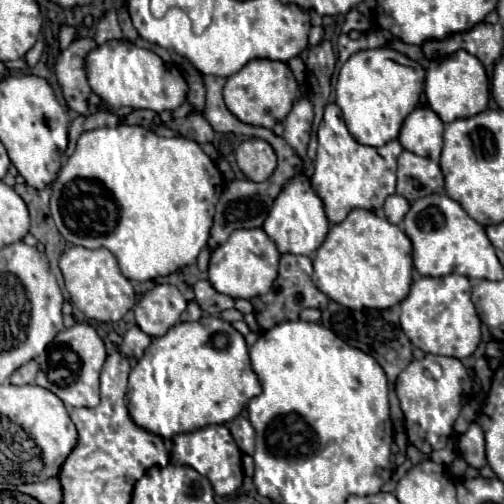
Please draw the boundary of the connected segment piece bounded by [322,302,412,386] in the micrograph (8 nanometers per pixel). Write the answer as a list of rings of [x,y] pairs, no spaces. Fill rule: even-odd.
[[[330,302],[322,310],[322,324],[330,330],[336,332],[344,342],[352,344],[354,348],[360,348],[374,356],[378,364],[384,368],[388,376],[388,384],[394,384],[394,378],[412,362],[412,344],[406,338],[406,334],[400,328],[400,314],[394,308],[388,310],[364,310],[364,312],[354,312],[348,310],[336,302]]]

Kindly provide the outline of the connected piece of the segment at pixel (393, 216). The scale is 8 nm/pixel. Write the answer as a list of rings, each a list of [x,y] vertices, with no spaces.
[[[392,194],[392,196],[388,196],[388,200],[384,204],[384,214],[386,214],[387,220],[390,220],[392,224],[400,224],[404,214],[408,212],[408,208],[410,208],[408,200],[404,200],[398,194]]]

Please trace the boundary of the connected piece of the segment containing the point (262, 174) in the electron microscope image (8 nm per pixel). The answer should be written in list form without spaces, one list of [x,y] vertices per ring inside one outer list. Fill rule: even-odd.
[[[248,138],[236,148],[236,162],[252,182],[264,182],[276,170],[276,154],[266,140]]]

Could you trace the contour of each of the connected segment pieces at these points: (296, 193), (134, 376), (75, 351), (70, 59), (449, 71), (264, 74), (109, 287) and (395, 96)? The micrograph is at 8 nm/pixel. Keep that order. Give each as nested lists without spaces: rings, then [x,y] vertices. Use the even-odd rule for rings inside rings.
[[[304,172],[292,176],[288,180],[288,184],[282,188],[282,192],[274,200],[262,228],[276,242],[276,246],[282,254],[290,252],[290,254],[308,254],[310,256],[310,252],[314,252],[324,242],[330,222],[326,218],[322,198],[314,192],[310,178]]]
[[[210,318],[198,322],[180,322],[172,326],[164,336],[154,338],[146,348],[142,360],[132,368],[128,382],[128,410],[132,420],[162,438],[172,438],[182,432],[192,432],[210,424],[226,424],[236,418],[248,400],[262,392],[256,372],[252,370],[248,346],[244,336],[236,332],[226,320]]]
[[[78,322],[72,328],[56,334],[52,348],[48,352],[48,362],[36,376],[36,384],[54,392],[66,406],[96,406],[100,402],[100,368],[106,360],[106,348],[102,338],[90,324]]]
[[[78,38],[76,44],[70,44],[64,52],[60,52],[56,64],[56,76],[62,86],[62,94],[66,104],[78,114],[88,112],[88,98],[92,88],[86,76],[86,56],[96,48],[92,38]]]
[[[458,50],[444,60],[430,62],[430,68],[426,70],[426,98],[430,108],[440,116],[444,124],[464,116],[476,116],[476,112],[488,108],[490,98],[490,84],[484,66],[476,56],[464,50]]]
[[[252,60],[240,72],[232,74],[224,84],[226,108],[240,122],[252,126],[268,126],[276,120],[286,118],[296,96],[298,96],[298,84],[294,80],[292,70],[284,62],[274,62],[274,60]]]
[[[72,246],[62,254],[60,270],[64,274],[64,282],[66,282],[66,290],[70,294],[72,306],[76,306],[90,320],[116,322],[136,304],[132,284],[128,282],[128,278],[122,276],[114,254],[106,248],[88,250],[88,248]]]
[[[392,48],[362,50],[342,66],[336,84],[336,104],[352,136],[366,146],[384,146],[398,138],[404,118],[416,108],[424,84],[424,68]]]

